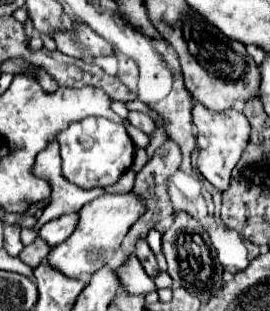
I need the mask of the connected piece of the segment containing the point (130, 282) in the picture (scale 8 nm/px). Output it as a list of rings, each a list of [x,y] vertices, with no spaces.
[[[130,256],[126,260],[126,264],[120,266],[116,272],[128,294],[148,294],[148,292],[156,290],[152,278],[144,272],[144,268],[136,256]]]

